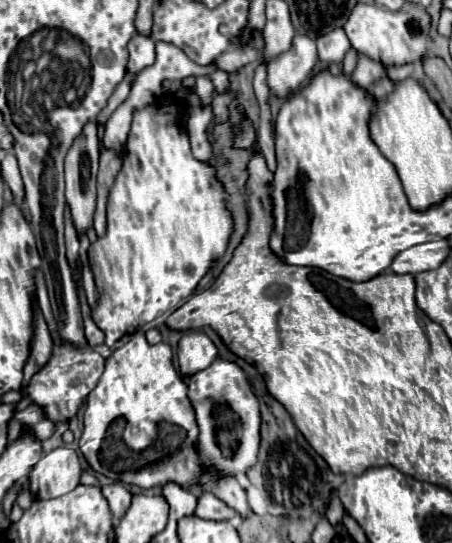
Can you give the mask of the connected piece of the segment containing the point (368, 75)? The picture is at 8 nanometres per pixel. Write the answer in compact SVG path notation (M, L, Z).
M360 55L356 69L350 73L352 81L356 81L362 87L370 87L378 79L382 79L382 75L386 75L386 67L380 65L380 61L374 61L366 55Z

